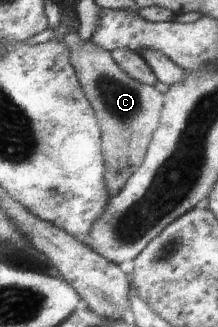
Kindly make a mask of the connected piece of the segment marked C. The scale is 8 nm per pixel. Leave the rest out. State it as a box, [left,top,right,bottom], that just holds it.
[62,30,163,197]

